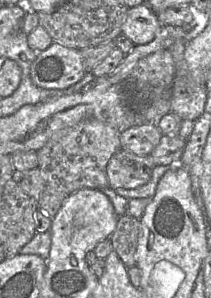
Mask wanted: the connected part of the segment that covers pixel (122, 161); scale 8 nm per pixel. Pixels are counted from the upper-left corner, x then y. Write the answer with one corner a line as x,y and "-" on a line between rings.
120,149
107,164
108,185
111,189
136,189
147,184
156,165
149,156
139,156

